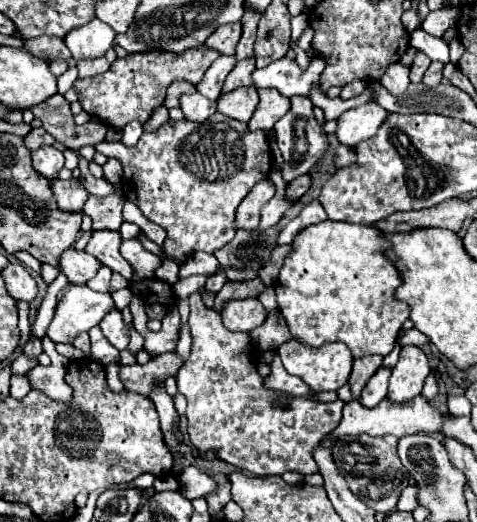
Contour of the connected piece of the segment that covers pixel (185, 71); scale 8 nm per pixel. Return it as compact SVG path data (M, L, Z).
M202 45L194 49L186 49L180 55L168 53L168 51L148 51L148 53L132 53L124 59L116 59L110 69L102 75L76 79L74 89L78 91L78 101L82 103L82 109L100 119L108 127L122 129L126 123L138 119L140 123L146 123L148 117L156 107L164 103L166 89L172 81L184 79L190 83L198 83L206 69L212 65L212 61L220 57L218 51Z

